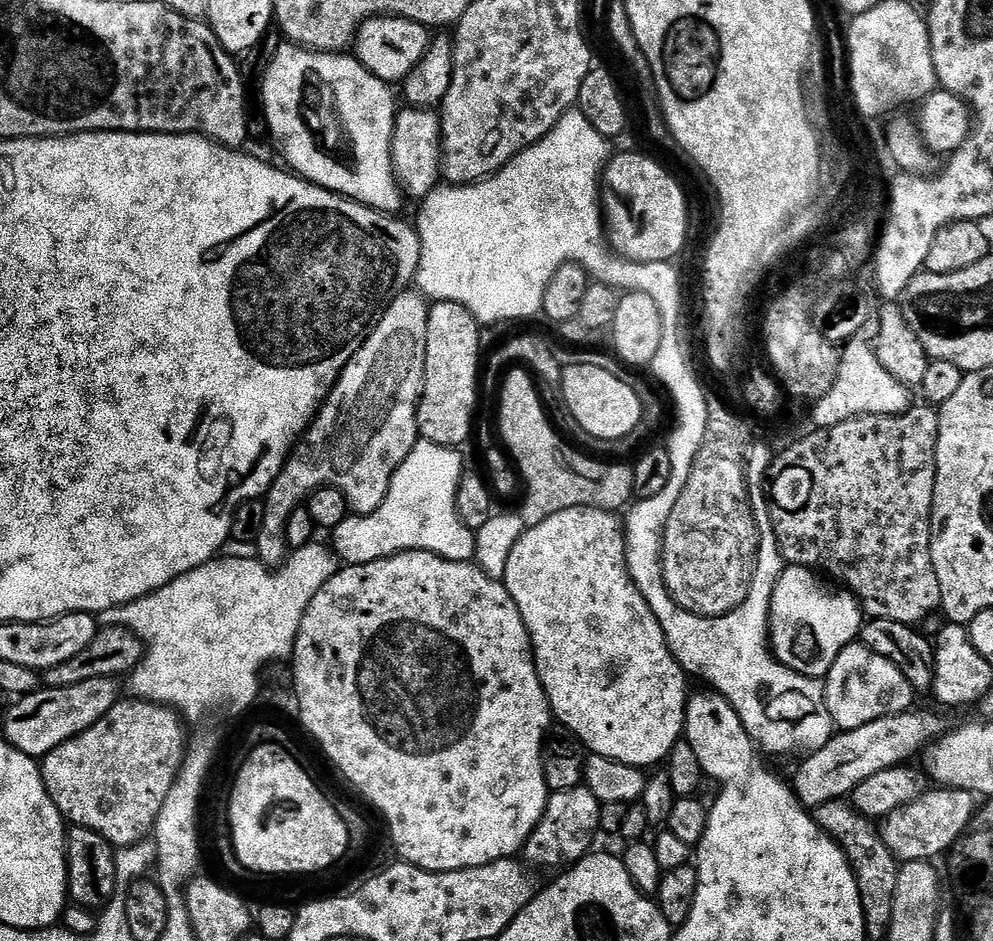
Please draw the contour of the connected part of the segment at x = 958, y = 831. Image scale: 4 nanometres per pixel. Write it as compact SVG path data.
M933 788L919 796L914 802L894 811L882 824L882 835L887 848L897 861L931 861L936 856L951 851L958 837L968 828L976 810L975 795L964 789Z

